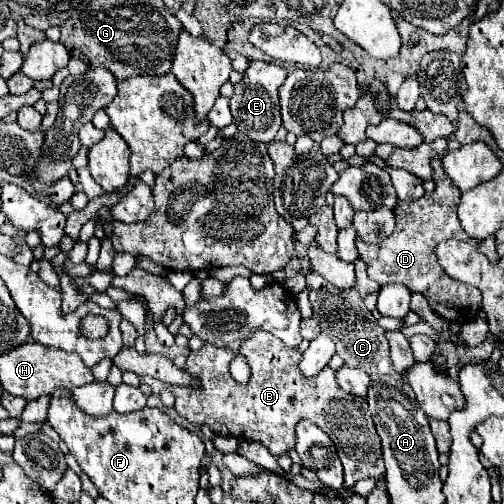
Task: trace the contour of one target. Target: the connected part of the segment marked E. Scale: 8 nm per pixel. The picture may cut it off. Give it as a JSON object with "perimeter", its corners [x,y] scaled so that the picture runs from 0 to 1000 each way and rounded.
{"perimeter":[[[498,123],[494,135],[482,143],[474,167],[466,167],[466,187],[458,194],[458,222],[462,238],[478,266],[494,270],[498,278],[534,286],[550,258],[558,254],[558,218],[554,218],[554,171],[562,167],[569,139],[550,127],[530,123]]]}

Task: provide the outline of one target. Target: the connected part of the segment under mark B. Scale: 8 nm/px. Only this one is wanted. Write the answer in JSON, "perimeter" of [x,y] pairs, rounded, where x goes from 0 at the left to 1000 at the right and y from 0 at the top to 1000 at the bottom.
{"perimeter":[[[506,659],[494,675],[486,675],[486,683],[478,683],[474,698],[498,726],[498,750],[486,766],[470,762],[454,742],[454,718],[466,702],[423,683],[403,683],[399,694],[375,698],[367,718],[363,734],[383,750],[391,746],[399,758],[395,766],[327,762],[296,746],[280,746],[280,758],[292,762],[304,782],[335,770],[347,786],[347,813],[387,845],[411,841],[427,861],[518,877],[542,905],[577,893],[589,873],[585,845],[597,833],[617,833],[661,873],[685,929],[685,964],[700,964],[724,948],[756,948],[764,940],[756,873],[744,853],[728,794],[677,774],[669,766],[665,734],[649,726],[625,750],[605,750],[593,738],[597,698],[589,690],[565,687],[534,659]]]}

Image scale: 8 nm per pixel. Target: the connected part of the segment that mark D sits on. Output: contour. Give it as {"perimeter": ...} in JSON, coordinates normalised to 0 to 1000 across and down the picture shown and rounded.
{"perimeter":[[[863,313],[859,317],[859,357],[867,365],[863,381],[843,385],[839,393],[823,401],[792,401],[788,413],[780,417],[788,429],[788,448],[776,468],[756,476],[752,484],[724,484],[716,476],[704,476],[704,488],[712,496],[716,516],[728,528],[728,548],[752,560],[756,567],[792,560],[804,563],[815,579],[835,579],[859,619],[879,627],[883,635],[903,635],[903,639],[931,639],[946,627],[954,615],[954,579],[942,575],[938,567],[923,567],[911,556],[899,556],[883,544],[875,524],[867,520],[863,492],[875,476],[887,472],[907,472],[919,480],[942,480],[931,468],[923,468],[923,456],[915,452],[915,440],[907,433],[907,409],[915,397],[915,377],[899,369],[891,349],[879,337],[879,317]]]}

